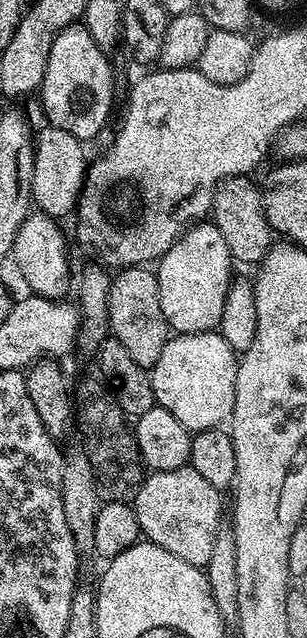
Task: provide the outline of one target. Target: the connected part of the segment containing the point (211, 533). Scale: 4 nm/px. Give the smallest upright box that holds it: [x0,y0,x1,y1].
[133,465,223,568]

